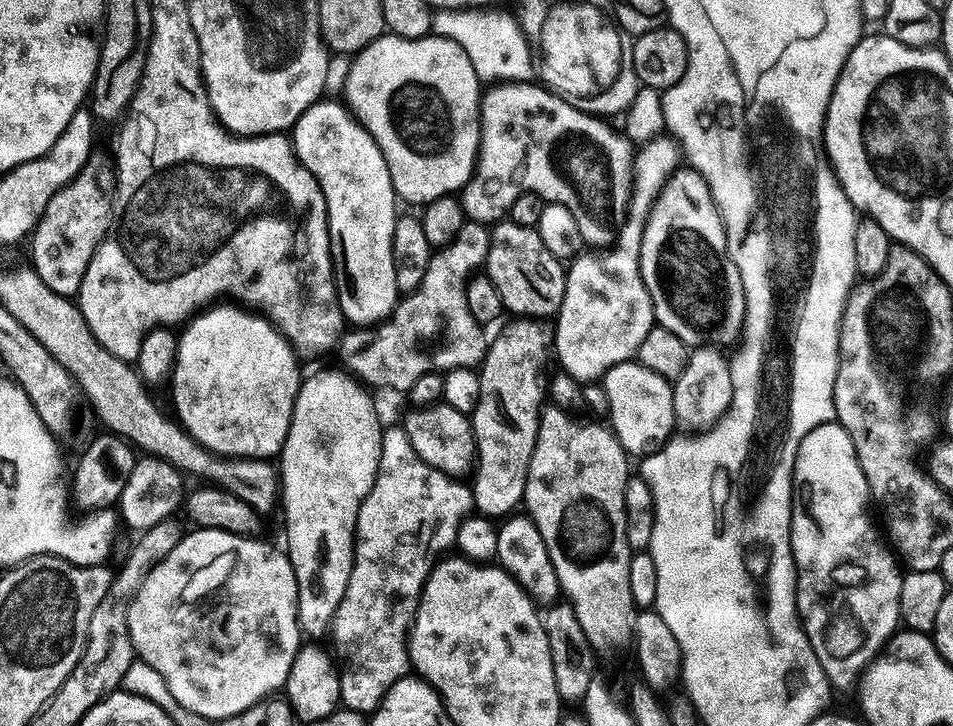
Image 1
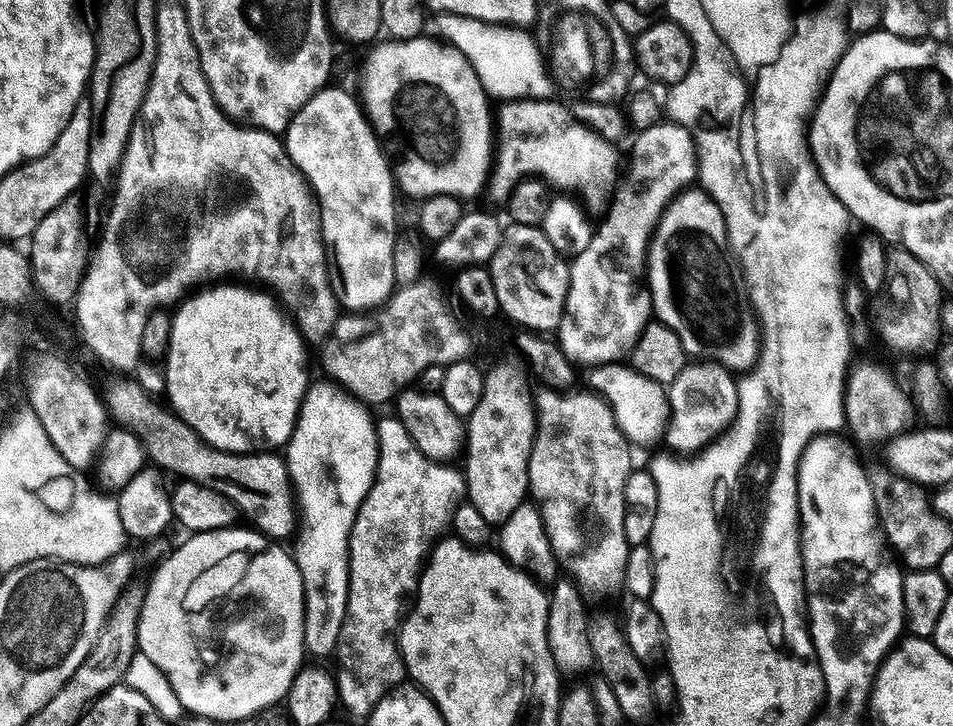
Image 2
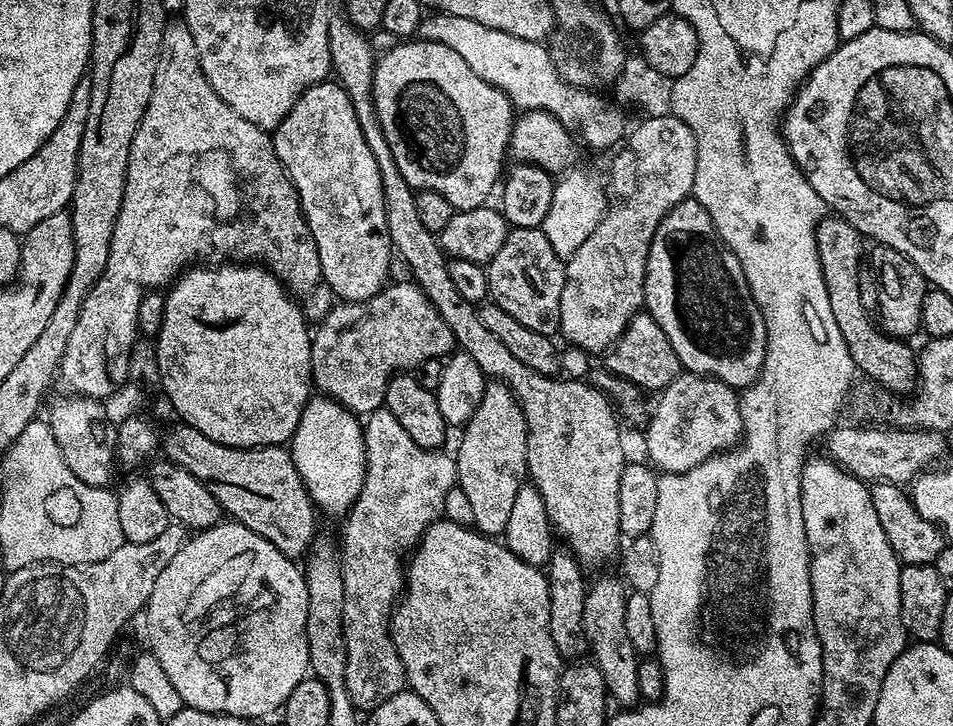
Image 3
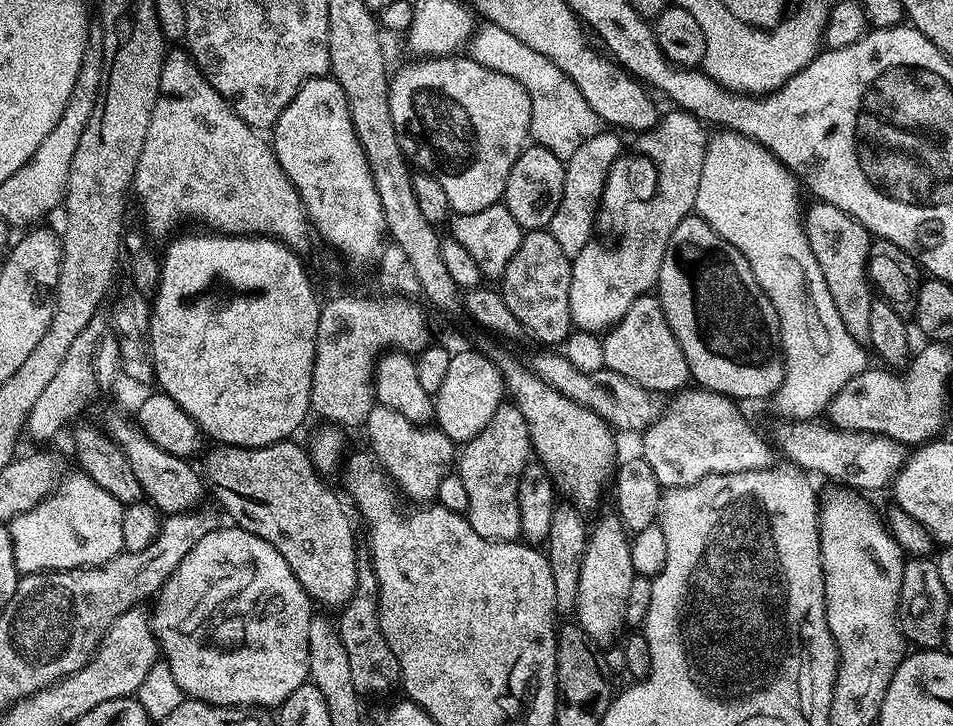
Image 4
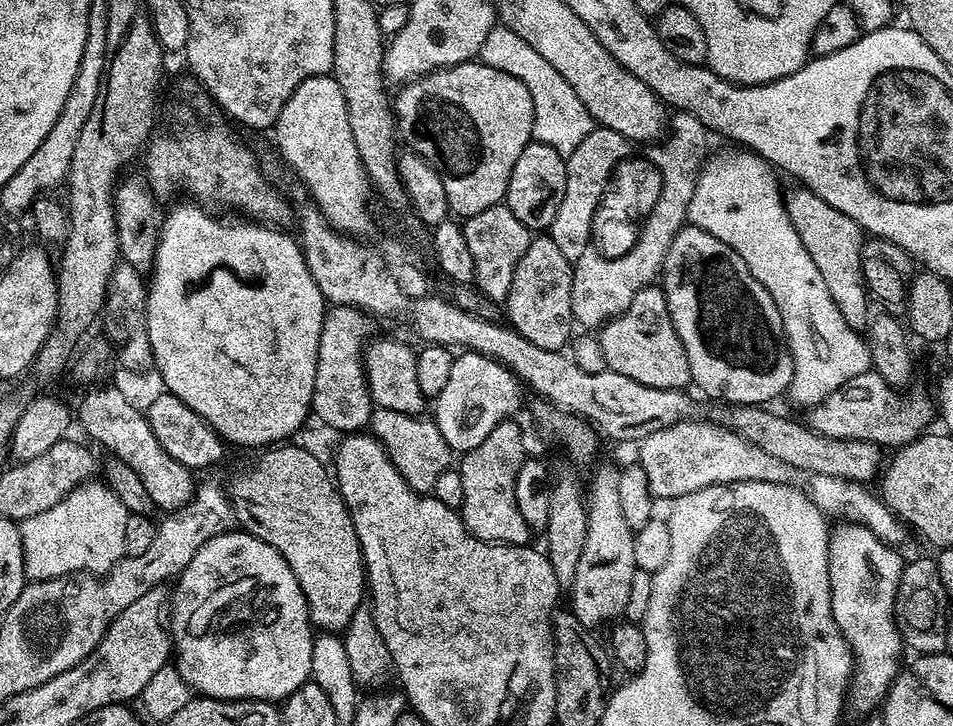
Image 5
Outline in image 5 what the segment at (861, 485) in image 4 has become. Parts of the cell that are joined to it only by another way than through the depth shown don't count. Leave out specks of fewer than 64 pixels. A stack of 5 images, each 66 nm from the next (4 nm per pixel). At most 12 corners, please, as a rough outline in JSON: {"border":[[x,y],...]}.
{"border":[[741,404],[735,431],[801,474],[862,485],[881,475],[881,445],[830,438]]}

